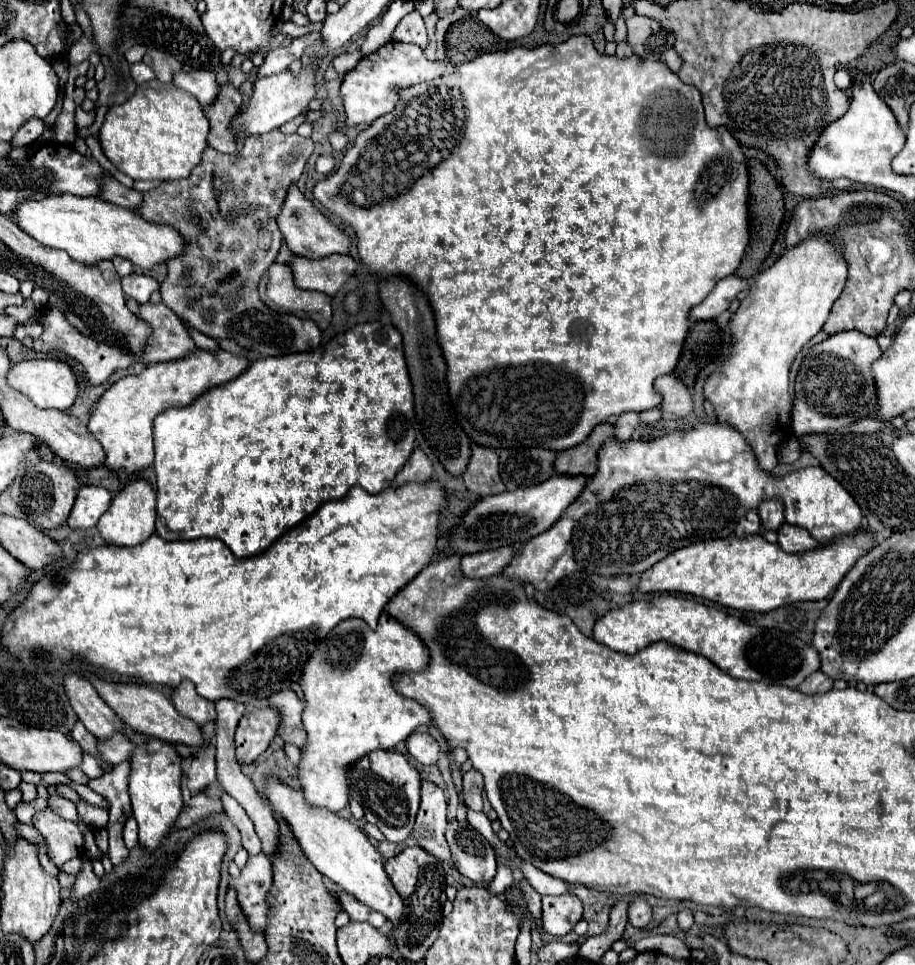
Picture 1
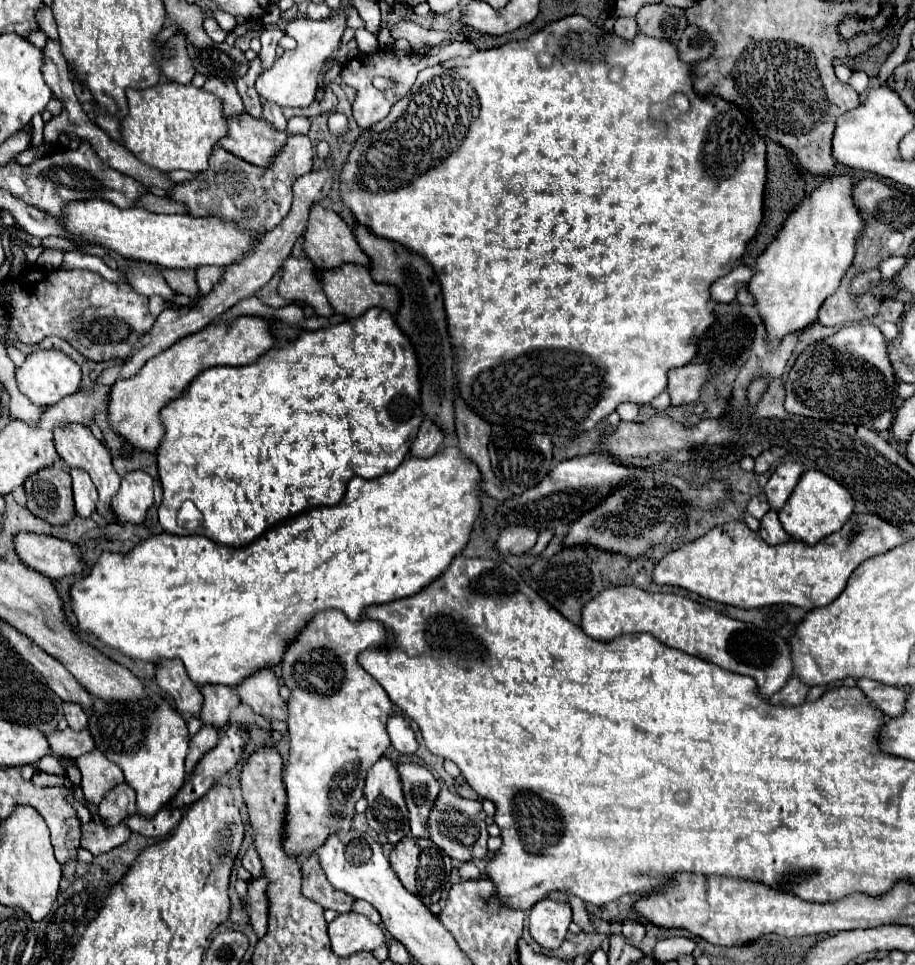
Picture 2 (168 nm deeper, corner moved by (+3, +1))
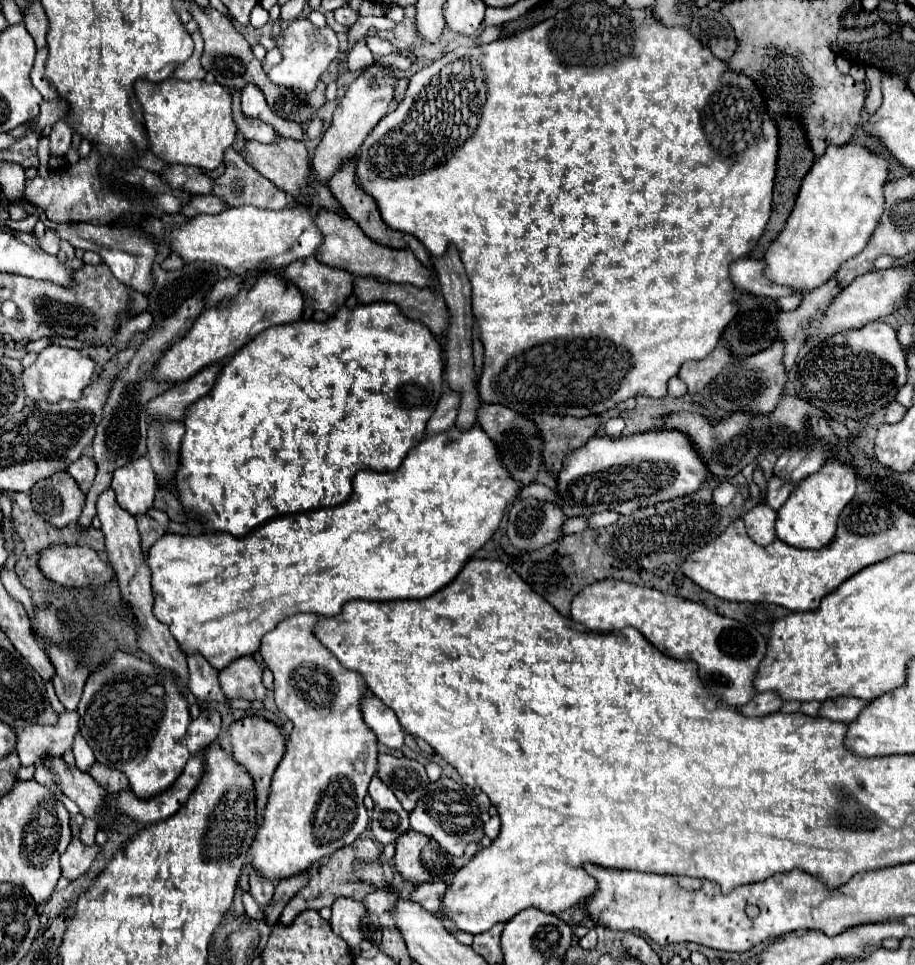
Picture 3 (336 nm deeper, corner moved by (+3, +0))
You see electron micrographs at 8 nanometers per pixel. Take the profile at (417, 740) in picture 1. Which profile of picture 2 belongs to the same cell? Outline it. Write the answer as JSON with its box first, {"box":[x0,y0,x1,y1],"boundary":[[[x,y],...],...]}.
{"box":[388,714,418,754],"boundary":[[[396,714],[392,718],[388,718],[388,734],[390,734],[390,740],[392,740],[392,746],[400,752],[400,754],[414,754],[418,750],[418,742],[416,742],[416,736],[410,728],[410,722],[402,716],[402,714]]]}

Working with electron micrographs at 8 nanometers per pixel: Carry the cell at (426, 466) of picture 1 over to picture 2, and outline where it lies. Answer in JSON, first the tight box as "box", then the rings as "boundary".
{"box":[410,420,444,458],"boundary":[[[424,420],[420,430],[418,430],[418,436],[412,444],[412,450],[410,450],[410,456],[416,456],[416,458],[430,458],[436,454],[436,450],[442,446],[444,442],[444,436],[440,432],[440,428],[430,422],[430,420]]]}

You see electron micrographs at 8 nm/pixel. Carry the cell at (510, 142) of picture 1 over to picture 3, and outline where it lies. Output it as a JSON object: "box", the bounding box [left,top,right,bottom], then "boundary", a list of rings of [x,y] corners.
{"box":[356,1,778,417],"boundary":[[[582,1],[582,3],[574,3],[568,9],[558,11],[556,17],[550,17],[530,29],[514,33],[512,37],[502,37],[488,45],[458,47],[458,49],[446,53],[442,59],[430,63],[428,67],[422,67],[420,71],[416,71],[410,77],[410,85],[408,85],[404,101],[394,111],[390,111],[362,143],[356,165],[358,165],[358,185],[376,199],[382,219],[388,227],[394,227],[396,231],[404,231],[404,233],[418,237],[424,243],[424,247],[430,251],[430,255],[434,255],[434,257],[440,257],[450,243],[456,245],[456,249],[460,251],[460,259],[462,259],[466,275],[472,283],[472,311],[480,323],[480,335],[482,335],[482,343],[486,349],[484,371],[480,377],[480,385],[478,385],[482,399],[486,399],[488,403],[502,403],[520,415],[552,413],[552,415],[588,417],[588,415],[602,415],[608,409],[616,407],[620,401],[626,401],[628,397],[636,397],[636,395],[646,395],[646,397],[654,397],[654,399],[664,397],[668,391],[668,379],[680,371],[682,363],[692,361],[692,359],[704,359],[718,345],[722,331],[726,329],[730,319],[734,319],[734,311],[738,311],[734,283],[730,283],[730,263],[734,263],[740,257],[746,257],[756,247],[760,235],[766,229],[766,223],[772,213],[772,189],[774,189],[774,177],[776,177],[776,161],[778,161],[776,121],[766,111],[766,103],[764,103],[758,87],[754,87],[752,79],[746,79],[746,75],[742,75],[742,73],[730,71],[726,61],[716,59],[708,47],[702,47],[702,43],[698,43],[698,39],[694,39],[694,35],[690,35],[690,29],[662,27],[662,23],[658,23],[658,19],[654,19],[652,7],[632,9],[626,3],[622,3],[620,7],[610,7],[610,5],[606,5],[606,1]]]}

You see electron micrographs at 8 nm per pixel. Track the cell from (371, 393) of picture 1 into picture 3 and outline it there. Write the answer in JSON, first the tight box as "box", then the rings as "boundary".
{"box":[178,303,444,537],"boundary":[[[370,303],[370,305],[356,305],[356,307],[340,307],[332,317],[328,317],[326,321],[314,321],[314,319],[300,319],[298,323],[288,323],[286,327],[270,327],[270,331],[262,331],[262,335],[256,335],[246,347],[242,347],[220,371],[218,379],[216,379],[216,385],[214,389],[198,399],[192,407],[188,407],[186,411],[186,417],[184,417],[184,425],[186,425],[186,435],[182,439],[182,469],[178,471],[178,493],[180,493],[180,501],[182,505],[194,515],[198,517],[208,529],[216,529],[216,531],[226,531],[226,533],[232,533],[234,537],[244,537],[248,535],[254,527],[266,523],[268,519],[274,519],[274,517],[282,517],[282,515],[292,515],[292,513],[300,513],[300,511],[312,511],[312,509],[322,509],[322,507],[334,507],[334,505],[340,505],[344,503],[350,493],[352,493],[352,479],[358,471],[362,469],[370,469],[370,471],[378,471],[378,473],[386,473],[386,471],[396,471],[400,467],[400,463],[404,461],[406,453],[418,445],[422,439],[424,439],[424,431],[426,431],[426,423],[430,419],[430,415],[434,413],[434,407],[442,395],[442,387],[444,387],[444,357],[442,357],[442,347],[438,347],[438,341],[436,337],[432,335],[432,331],[424,325],[424,323],[418,323],[414,319],[406,319],[406,315],[402,315],[402,311],[398,311],[398,307],[394,307],[392,303]]]}

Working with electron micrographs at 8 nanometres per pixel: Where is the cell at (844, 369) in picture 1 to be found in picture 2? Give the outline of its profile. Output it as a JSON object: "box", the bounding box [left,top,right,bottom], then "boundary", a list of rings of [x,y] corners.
{"box":[784,322,896,426],"boundary":[[[868,322],[850,324],[836,334],[810,344],[794,362],[786,380],[784,408],[790,414],[840,424],[870,426],[896,400],[896,380],[886,356],[882,332]]]}

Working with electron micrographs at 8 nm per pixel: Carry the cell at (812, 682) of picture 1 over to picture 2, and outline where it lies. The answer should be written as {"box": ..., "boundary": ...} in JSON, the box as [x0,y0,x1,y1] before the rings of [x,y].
{"box":[770,676,810,706],"boundary":[[[792,676],[780,692],[770,696],[770,702],[772,704],[792,704],[792,706],[796,706],[796,704],[802,704],[806,700],[808,692],[810,692],[810,686],[802,684],[800,678]]]}

